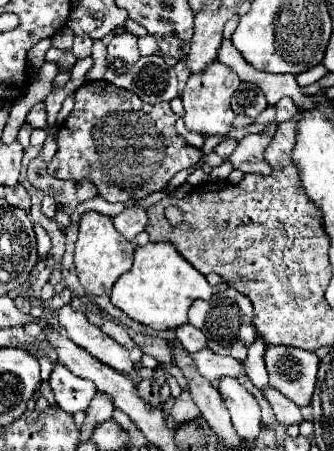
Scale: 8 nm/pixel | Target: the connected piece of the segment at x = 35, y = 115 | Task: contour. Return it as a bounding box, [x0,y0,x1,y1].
[27,101,47,129]

